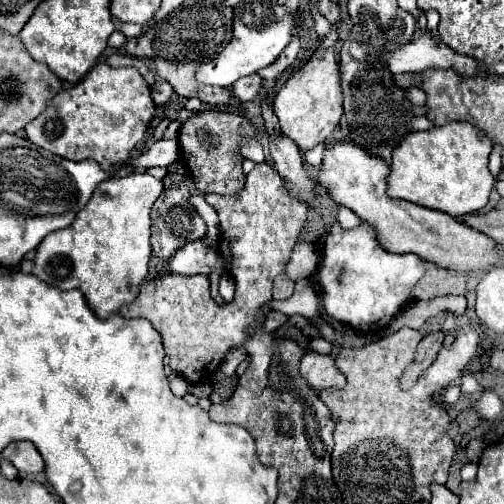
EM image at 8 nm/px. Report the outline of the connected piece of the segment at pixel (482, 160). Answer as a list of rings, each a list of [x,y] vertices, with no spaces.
[[[453,121],[429,131],[415,131],[393,151],[387,195],[449,213],[451,217],[481,211],[489,203],[489,193],[495,185],[495,177],[487,169],[491,149],[493,141],[469,123]]]

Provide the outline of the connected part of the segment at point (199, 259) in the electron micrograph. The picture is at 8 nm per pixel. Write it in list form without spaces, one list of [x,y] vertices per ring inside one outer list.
[[[195,241],[181,247],[171,257],[167,269],[179,275],[195,275],[195,273],[209,275],[211,271],[217,271],[217,269],[223,271],[225,263],[227,263],[225,257],[215,247],[207,247],[203,241]]]

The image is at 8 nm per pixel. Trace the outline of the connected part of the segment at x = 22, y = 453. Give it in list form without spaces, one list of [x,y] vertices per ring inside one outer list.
[[[29,441],[9,443],[3,449],[3,455],[19,469],[21,475],[35,475],[35,473],[41,473],[45,469],[45,461],[43,461],[41,453]]]

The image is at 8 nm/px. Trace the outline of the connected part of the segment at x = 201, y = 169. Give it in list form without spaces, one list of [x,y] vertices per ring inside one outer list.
[[[197,111],[181,127],[179,143],[183,149],[183,161],[191,171],[193,183],[203,193],[215,195],[237,195],[245,185],[243,155],[239,145],[243,139],[257,139],[257,129],[243,115],[223,113],[223,111]]]

